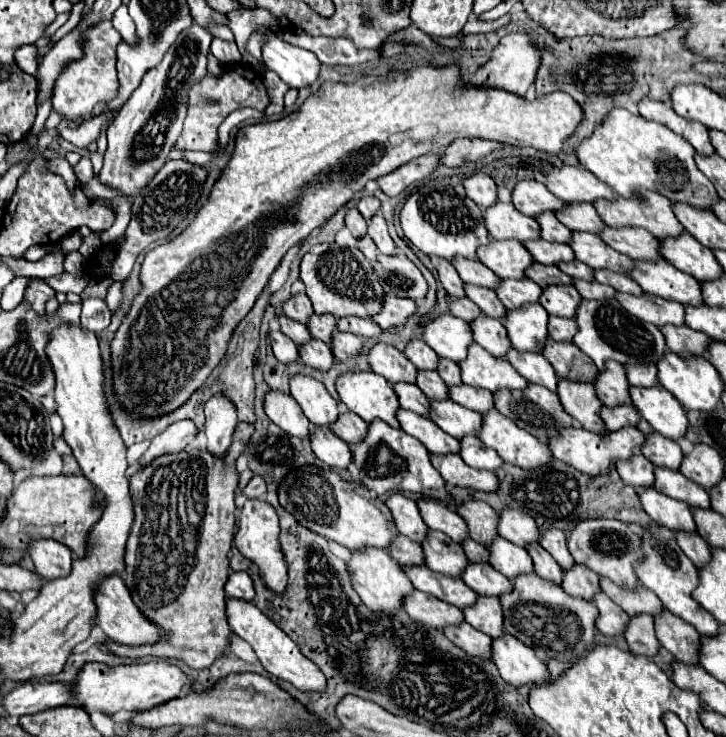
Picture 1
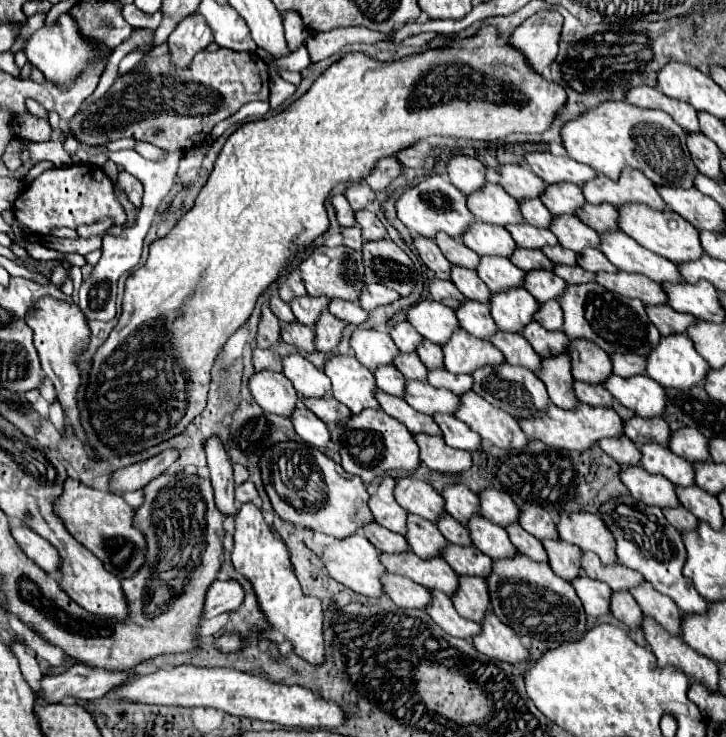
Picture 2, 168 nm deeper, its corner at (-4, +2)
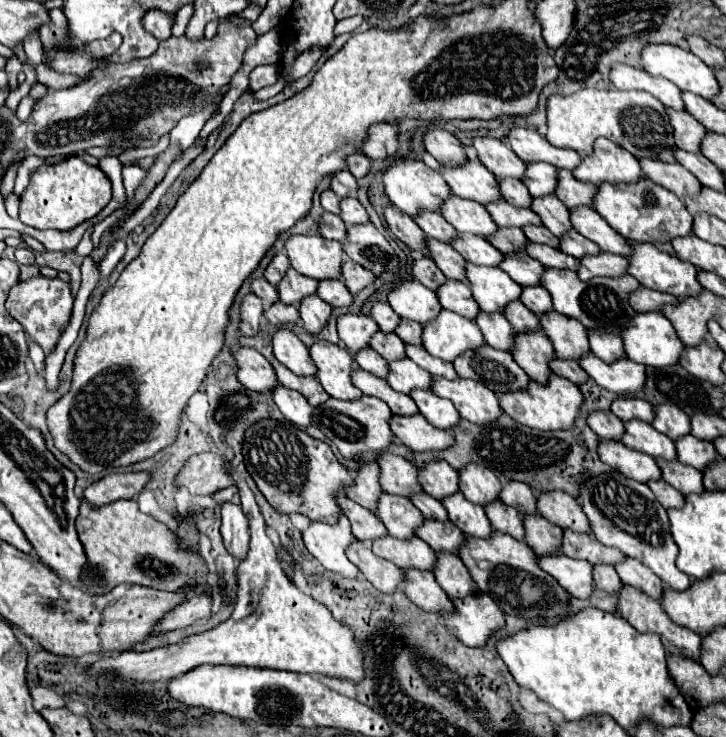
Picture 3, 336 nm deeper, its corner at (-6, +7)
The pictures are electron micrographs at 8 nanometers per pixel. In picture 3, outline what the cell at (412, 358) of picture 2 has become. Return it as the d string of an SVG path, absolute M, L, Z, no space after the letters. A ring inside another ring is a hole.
M376 332L370 340L370 348L374 348L380 356L384 356L388 362L406 358L406 344L396 334L384 334Z

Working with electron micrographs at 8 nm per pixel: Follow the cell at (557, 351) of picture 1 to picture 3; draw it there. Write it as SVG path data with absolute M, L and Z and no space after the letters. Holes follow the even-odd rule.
M522 302L508 304L504 316L510 320L514 332L536 332L540 330L540 318L530 312Z

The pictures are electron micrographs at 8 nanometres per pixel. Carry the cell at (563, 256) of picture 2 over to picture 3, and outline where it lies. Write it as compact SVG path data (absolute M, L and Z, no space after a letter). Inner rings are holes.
M526 226L522 228L524 234L528 236L528 240L538 242L538 244L546 244L552 248L560 248L560 238L552 236L552 232L548 232L548 228L540 228L540 226Z

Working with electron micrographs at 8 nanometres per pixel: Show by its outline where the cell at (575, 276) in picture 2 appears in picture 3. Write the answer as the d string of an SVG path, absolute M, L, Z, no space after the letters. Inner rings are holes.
M530 242L528 246L526 246L526 252L532 256L532 258L536 258L536 260L540 260L546 268L568 268L568 270L578 270L578 266L580 266L580 260L578 258L574 258L574 256L568 256L568 254L564 254L564 252L560 252L560 250L554 250L554 248L550 248L550 246L544 246L544 244L534 244L534 242Z

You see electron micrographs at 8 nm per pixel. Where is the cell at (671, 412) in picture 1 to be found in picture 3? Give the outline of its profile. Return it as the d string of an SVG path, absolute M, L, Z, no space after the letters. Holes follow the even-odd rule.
M588 354L580 358L580 366L592 380L596 380L602 388L614 392L616 396L634 396L644 388L646 368L628 358L606 364L594 354Z

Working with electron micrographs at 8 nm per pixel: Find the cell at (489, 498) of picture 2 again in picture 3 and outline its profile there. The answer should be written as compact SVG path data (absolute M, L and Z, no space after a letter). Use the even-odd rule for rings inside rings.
M468 464L460 470L460 492L478 506L492 504L500 498L500 480L480 464Z

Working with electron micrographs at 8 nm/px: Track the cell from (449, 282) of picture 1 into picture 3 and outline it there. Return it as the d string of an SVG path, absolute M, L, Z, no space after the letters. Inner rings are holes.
M388 206L384 210L384 220L400 242L404 242L410 250L416 250L422 256L428 256L428 248L424 248L424 240L428 238L424 236L424 232L420 232L416 222L408 214L400 212L396 206Z

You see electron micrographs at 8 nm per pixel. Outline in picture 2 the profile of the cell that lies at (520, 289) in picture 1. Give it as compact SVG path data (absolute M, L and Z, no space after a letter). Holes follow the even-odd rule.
M486 255L480 257L476 273L488 285L490 291L522 287L522 281L526 275L526 273L522 273L522 269L518 269L514 263L510 263L506 257L486 257Z

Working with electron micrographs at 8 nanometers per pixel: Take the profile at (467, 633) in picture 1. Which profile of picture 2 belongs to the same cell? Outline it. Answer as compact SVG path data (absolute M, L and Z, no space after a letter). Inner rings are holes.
M430 589L430 593L432 593L430 605L426 605L424 611L430 615L430 619L440 629L444 629L448 635L460 637L460 639L470 639L474 633L478 633L480 625L470 621L470 619L460 617L446 593L436 591L436 589Z

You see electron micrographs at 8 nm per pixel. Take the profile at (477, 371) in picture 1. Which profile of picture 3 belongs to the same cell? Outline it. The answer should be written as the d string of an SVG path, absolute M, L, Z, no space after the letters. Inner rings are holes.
M440 312L440 316L424 324L424 348L440 360L456 360L456 356L484 346L484 336L474 322L454 314Z

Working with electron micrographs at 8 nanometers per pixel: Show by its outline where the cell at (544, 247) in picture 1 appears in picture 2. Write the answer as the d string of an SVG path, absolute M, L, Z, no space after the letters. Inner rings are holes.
M530 223L520 225L506 225L506 231L512 235L518 247L526 249L542 249L542 245L558 245L558 239L550 229L544 227L532 227Z

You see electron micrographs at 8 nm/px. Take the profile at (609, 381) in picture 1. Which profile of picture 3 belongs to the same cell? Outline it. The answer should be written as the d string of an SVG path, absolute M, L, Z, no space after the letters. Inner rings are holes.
M548 312L540 316L540 326L552 340L556 358L560 360L580 360L580 356L590 354L588 330L574 318L562 316L558 312Z

